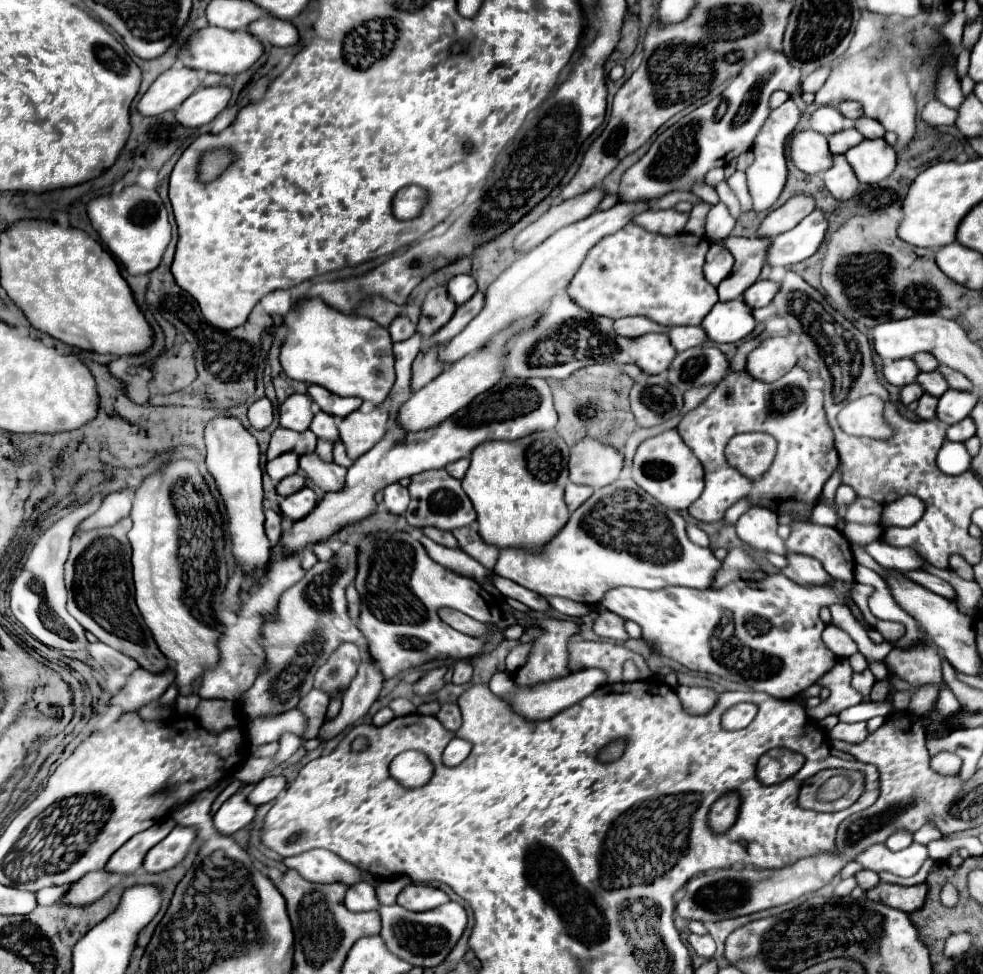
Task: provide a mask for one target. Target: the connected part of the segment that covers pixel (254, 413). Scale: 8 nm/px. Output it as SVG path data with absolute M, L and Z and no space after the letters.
M269 398L257 400L253 406L249 406L249 422L255 430L265 430L273 422L273 406Z

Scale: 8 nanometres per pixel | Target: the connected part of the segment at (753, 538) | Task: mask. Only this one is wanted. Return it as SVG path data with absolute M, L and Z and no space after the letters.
M749 508L735 524L737 536L759 552L775 552L785 556L785 544L777 536L777 516L765 508Z

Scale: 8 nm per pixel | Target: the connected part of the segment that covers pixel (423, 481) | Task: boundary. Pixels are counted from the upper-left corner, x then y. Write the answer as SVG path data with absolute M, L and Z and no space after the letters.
M427 470L423 474L415 474L409 484L411 502L405 512L405 520L415 528L435 526L439 530L455 530L463 526L471 526L475 522L475 510L471 500L461 488L461 480L451 478L447 470Z

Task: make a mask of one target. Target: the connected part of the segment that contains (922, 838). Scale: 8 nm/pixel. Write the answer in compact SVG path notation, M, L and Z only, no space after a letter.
M927 822L927 826L923 826L921 830L917 830L913 834L913 840L919 844L929 844L931 840L943 840L945 836L939 834L939 830L935 830L935 826L931 826L931 822Z

